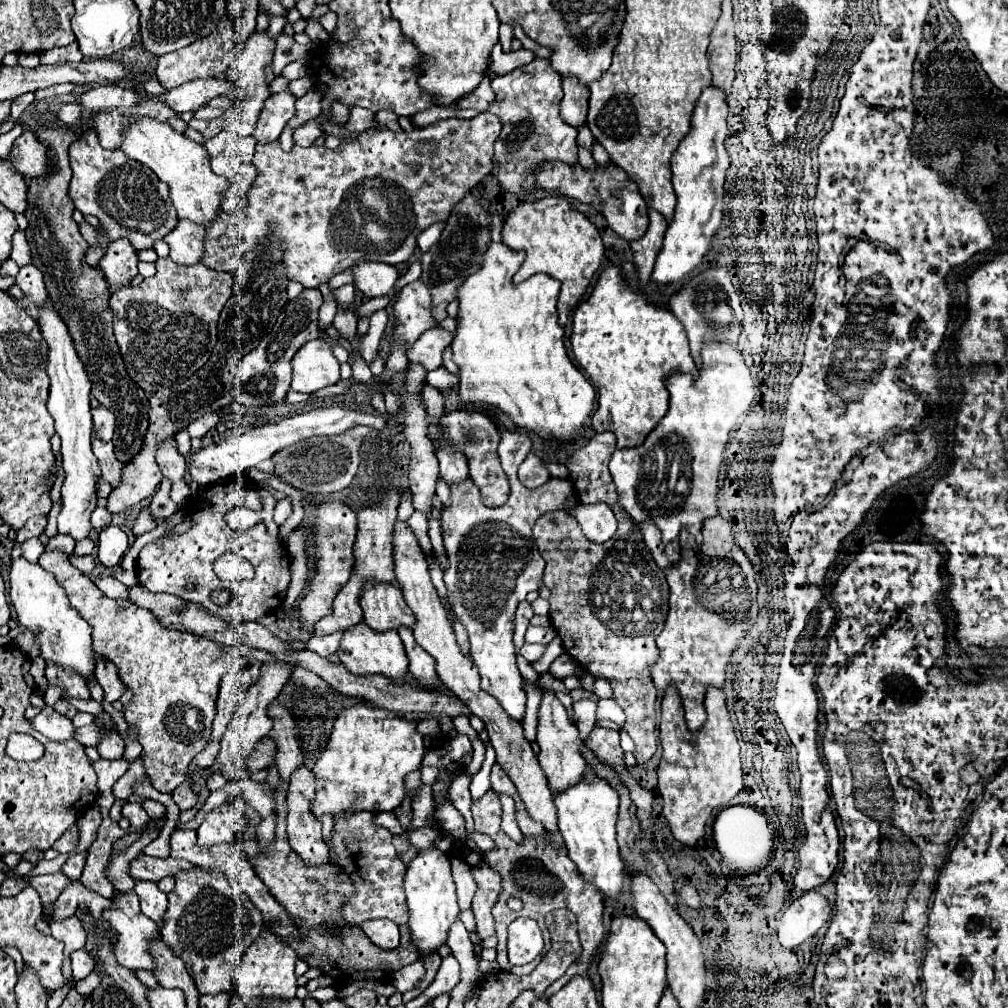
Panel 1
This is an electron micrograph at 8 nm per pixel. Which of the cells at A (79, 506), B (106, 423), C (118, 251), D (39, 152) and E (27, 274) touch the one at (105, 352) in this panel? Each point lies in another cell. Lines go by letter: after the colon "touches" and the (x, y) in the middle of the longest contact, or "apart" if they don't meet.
A: touches (74, 347)
B: touches (114, 417)
C: touches (105, 277)
D: touches (48, 155)
E: touches (43, 280)

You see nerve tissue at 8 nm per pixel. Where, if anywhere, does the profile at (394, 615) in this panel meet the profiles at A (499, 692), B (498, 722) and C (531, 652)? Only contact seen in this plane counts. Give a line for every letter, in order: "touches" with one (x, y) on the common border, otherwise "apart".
A: apart
B: touches (408, 606)
C: apart

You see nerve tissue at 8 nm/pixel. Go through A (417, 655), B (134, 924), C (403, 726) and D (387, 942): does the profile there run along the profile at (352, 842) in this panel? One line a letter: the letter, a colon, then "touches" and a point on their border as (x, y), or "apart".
A: apart
B: apart
C: touches (356, 813)
D: touches (381, 918)

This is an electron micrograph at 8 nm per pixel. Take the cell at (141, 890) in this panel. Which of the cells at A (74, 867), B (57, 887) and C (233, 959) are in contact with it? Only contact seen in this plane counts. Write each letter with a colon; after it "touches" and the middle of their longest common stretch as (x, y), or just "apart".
A: apart
B: apart
C: touches (166, 908)

